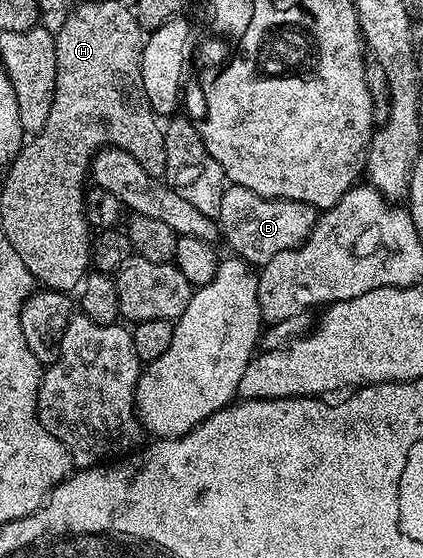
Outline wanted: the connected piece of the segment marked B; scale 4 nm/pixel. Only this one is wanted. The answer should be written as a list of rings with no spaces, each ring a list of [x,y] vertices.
[[[227,184],[220,199],[220,211],[216,224],[221,236],[231,245],[233,252],[251,266],[267,265],[273,257],[285,249],[295,249],[308,239],[316,227],[320,213],[313,205],[299,201],[280,201],[256,195],[248,187]]]

